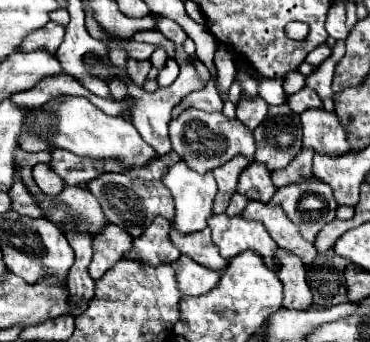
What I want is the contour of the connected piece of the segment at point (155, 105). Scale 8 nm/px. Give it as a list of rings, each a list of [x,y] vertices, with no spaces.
[[[157,17],[157,19],[159,19],[159,31],[161,31],[167,39],[171,39],[171,41],[175,43],[177,51],[175,60],[179,63],[179,67],[181,67],[181,73],[179,73],[179,77],[175,79],[173,85],[163,87],[163,89],[157,89],[155,93],[147,93],[147,91],[143,91],[141,87],[137,87],[133,81],[127,83],[127,79],[121,75],[121,71],[119,71],[117,67],[113,67],[113,69],[105,67],[105,65],[99,61],[97,55],[95,55],[97,65],[95,65],[95,67],[85,65],[85,69],[87,69],[89,75],[93,75],[93,77],[97,77],[97,79],[101,79],[101,81],[105,81],[105,83],[109,83],[109,81],[113,81],[113,79],[121,79],[121,81],[127,85],[127,97],[133,99],[133,105],[129,107],[129,119],[131,119],[131,123],[137,127],[139,135],[141,135],[159,155],[167,155],[167,153],[171,153],[171,141],[169,141],[169,131],[167,131],[167,125],[169,125],[169,121],[171,121],[171,109],[173,109],[185,95],[189,95],[189,93],[201,89],[203,83],[199,81],[197,71],[195,71],[195,67],[193,67],[191,61],[189,61],[191,57],[189,57],[189,55],[183,51],[183,47],[181,47],[181,43],[188,37],[186,32],[178,23],[171,19],[165,19],[165,17]]]

